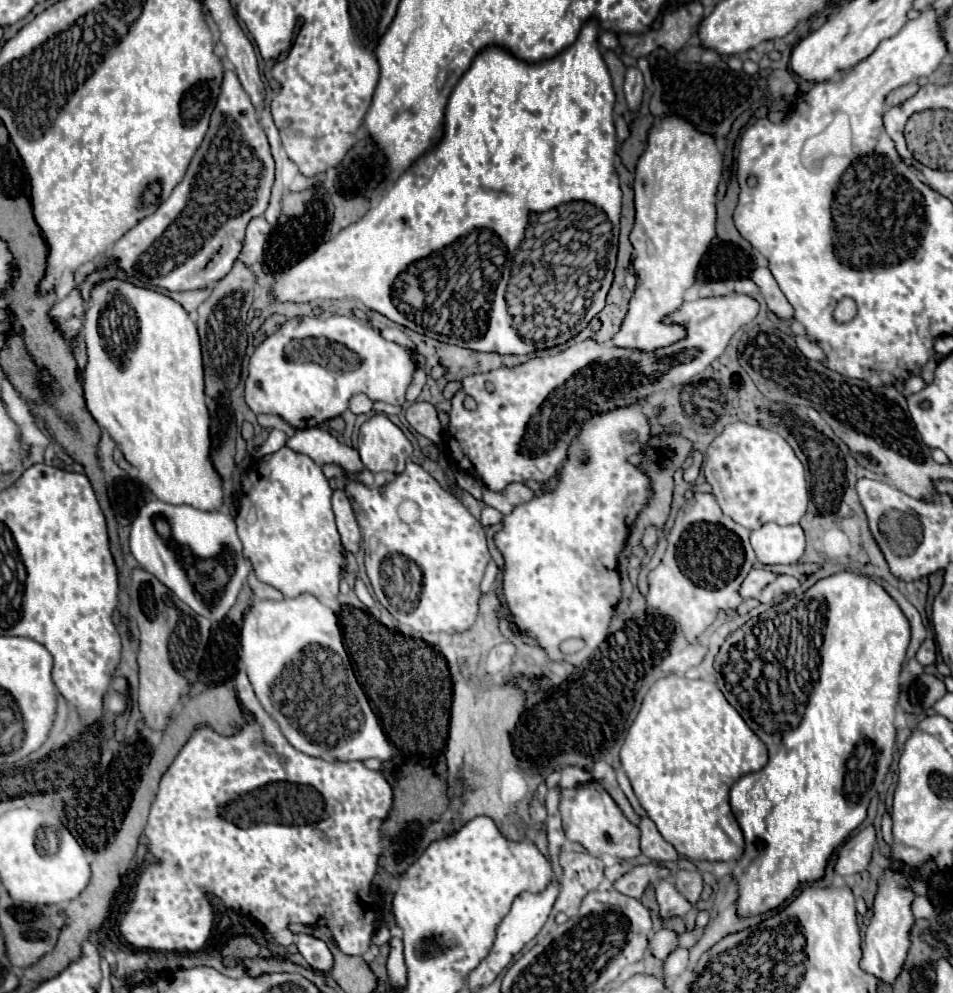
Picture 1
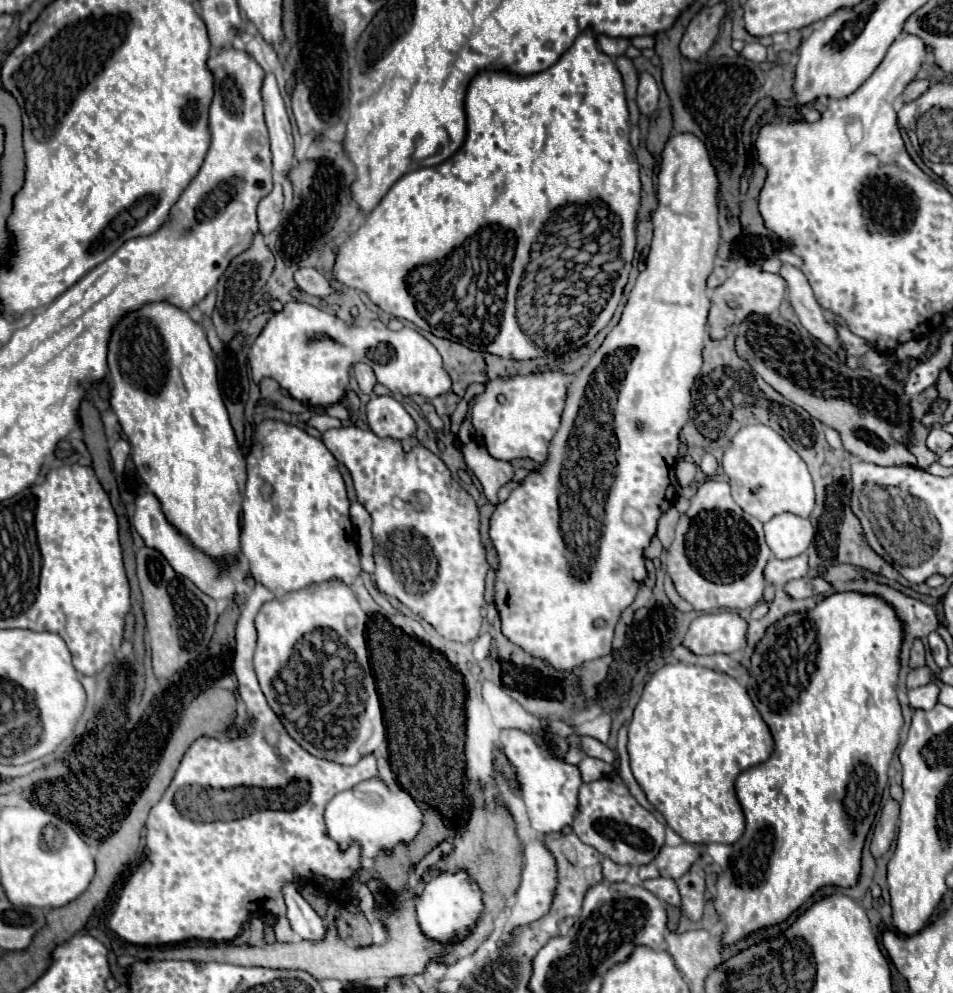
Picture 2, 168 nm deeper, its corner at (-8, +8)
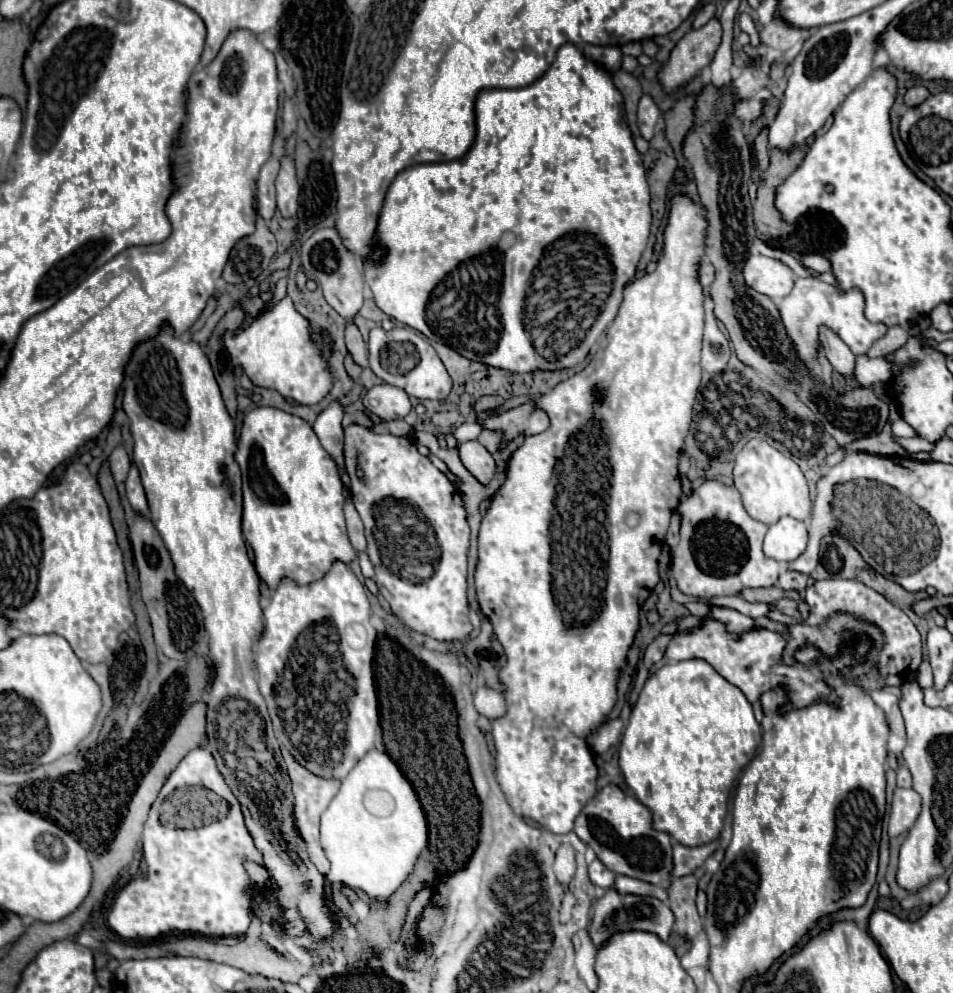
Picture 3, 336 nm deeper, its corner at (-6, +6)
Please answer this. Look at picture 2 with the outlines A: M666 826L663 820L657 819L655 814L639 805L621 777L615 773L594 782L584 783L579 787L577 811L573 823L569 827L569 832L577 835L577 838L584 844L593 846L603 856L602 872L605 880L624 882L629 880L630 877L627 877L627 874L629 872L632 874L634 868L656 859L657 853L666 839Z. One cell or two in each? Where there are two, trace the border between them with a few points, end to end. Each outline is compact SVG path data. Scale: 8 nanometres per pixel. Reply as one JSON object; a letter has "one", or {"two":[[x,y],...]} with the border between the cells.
{"A":{"two":[[603,856],[607,856],[618,863],[628,864],[633,868]]}}

